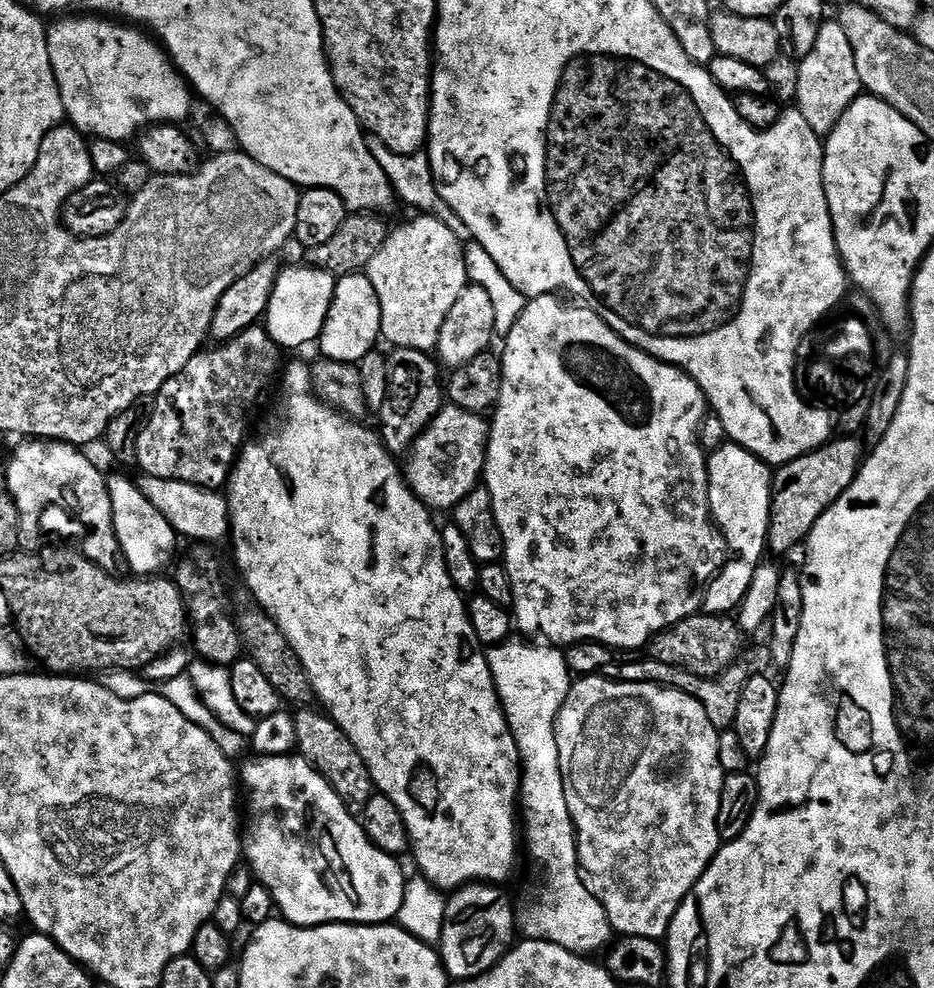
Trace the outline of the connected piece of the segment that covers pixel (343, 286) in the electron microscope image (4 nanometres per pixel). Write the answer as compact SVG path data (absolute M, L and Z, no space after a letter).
M360 272L339 277L334 300L319 335L318 346L325 359L346 364L359 363L380 338L381 307L371 279Z

